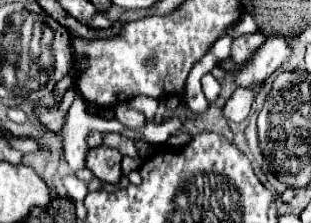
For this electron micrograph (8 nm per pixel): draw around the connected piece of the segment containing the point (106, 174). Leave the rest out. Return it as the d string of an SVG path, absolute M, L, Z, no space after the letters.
M100 146L92 148L86 158L86 166L94 172L96 178L108 182L108 184L118 184L122 178L122 168L120 168L122 154L114 148Z

